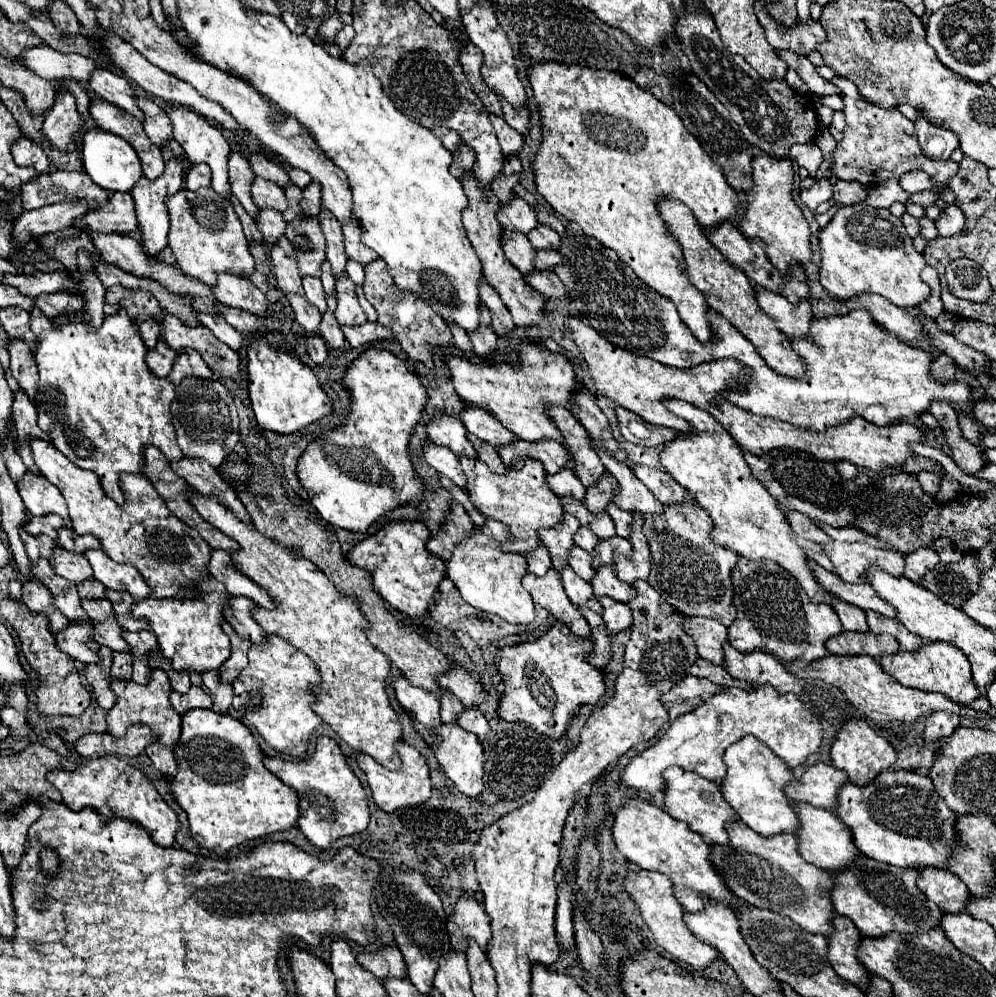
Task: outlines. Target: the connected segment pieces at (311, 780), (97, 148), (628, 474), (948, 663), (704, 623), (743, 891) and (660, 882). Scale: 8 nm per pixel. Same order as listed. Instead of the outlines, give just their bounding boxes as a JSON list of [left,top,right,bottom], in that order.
[[266,738,370,850],[82,130,142,192],[594,442,664,516],[880,642,980,706],[684,618,728,666],[712,820,836,938],[626,870,720,970]]

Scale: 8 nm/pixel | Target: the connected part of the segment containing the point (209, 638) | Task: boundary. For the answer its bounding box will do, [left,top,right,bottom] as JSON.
[132,578,230,674]

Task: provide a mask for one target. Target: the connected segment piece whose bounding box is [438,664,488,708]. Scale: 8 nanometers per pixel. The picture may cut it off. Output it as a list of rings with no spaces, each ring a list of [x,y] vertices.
[[[454,666],[448,674],[438,678],[440,686],[444,686],[448,692],[456,694],[456,698],[466,706],[466,708],[478,708],[482,702],[486,702],[488,692],[476,682],[462,666]]]

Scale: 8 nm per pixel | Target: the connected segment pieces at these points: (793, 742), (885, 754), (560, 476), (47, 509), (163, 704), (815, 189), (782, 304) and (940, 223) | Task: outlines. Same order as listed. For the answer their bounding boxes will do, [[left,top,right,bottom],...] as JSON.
[[618,686,822,800],[830,720,896,786],[548,470,586,500],[18,472,72,528],[106,670,182,778],[800,178,832,212],[758,288,814,338],[936,206,964,238]]

